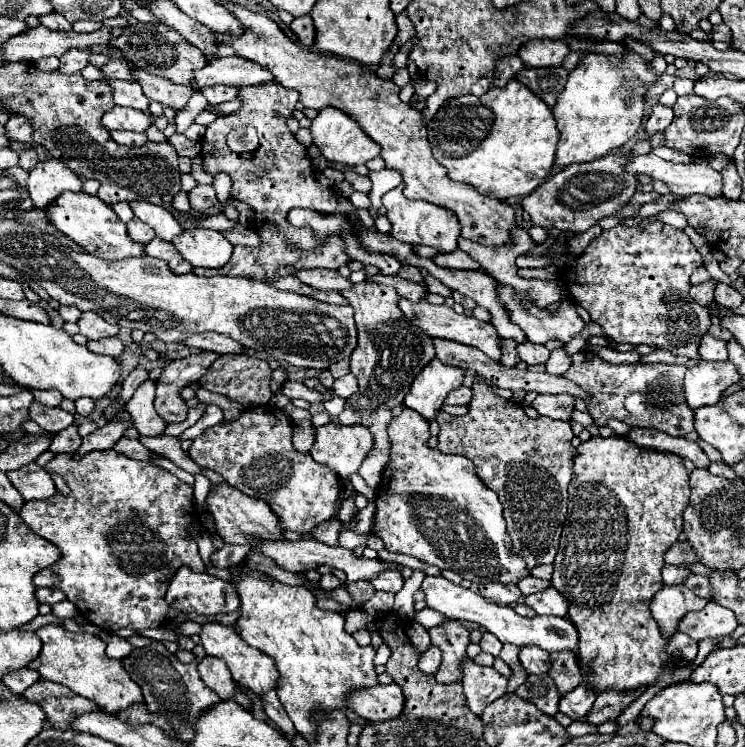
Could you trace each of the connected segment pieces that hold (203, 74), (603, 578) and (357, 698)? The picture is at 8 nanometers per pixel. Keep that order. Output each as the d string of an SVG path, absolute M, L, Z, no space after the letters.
M239 56L231 58L219 58L219 60L209 60L209 64L197 72L193 80L193 88L205 88L205 86L215 86L215 84L229 84L235 88L245 88L245 86L259 86L259 84L269 84L273 82L273 74Z
M591 436L591 440L581 442L577 446L577 456L573 460L573 480L569 484L569 516L567 516L567 526L563 526L563 534L561 534L561 546L559 552L555 556L555 572L551 578L553 588L557 588L567 600L569 600L569 612L567 618L575 624L577 632L579 632L579 654L583 656L583 680L589 684L589 688L595 694L601 694L605 690L635 690L641 686L651 686L655 684L655 680L661 674L673 674L675 668L671 668L671 662L679 662L673 656L667 656L663 650L667 646L667 638L663 636L659 624L653 620L649 604L655 596L655 592L659 592L663 588L663 578L661 578L661 568L665 566L665 552L671 548L671 544L677 540L677 536L681 534L683 528L683 510L689 502L689 474L683 466L683 460L677 454L671 452L659 452L659 450L647 450L647 448L639 448L633 442L629 442L623 436L611 436L611 438L601 438L601 436Z
M397 684L371 688L363 692L351 692L351 708L359 712L365 720L371 722L385 722L399 718L405 706L405 696Z

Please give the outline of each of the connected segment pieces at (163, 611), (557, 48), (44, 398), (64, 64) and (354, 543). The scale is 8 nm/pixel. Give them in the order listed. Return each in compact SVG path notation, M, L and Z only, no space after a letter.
M115 450L89 452L79 462L75 462L71 454L57 454L45 468L65 478L71 496L65 498L55 494L47 500L31 500L23 506L23 512L19 512L35 534L53 542L63 554L59 562L39 572L33 582L65 592L67 600L73 602L91 624L109 632L117 632L119 628L159 628L167 624L169 606L165 602L165 592L173 574L181 566L205 572L197 542L189 534L189 528L195 522L193 488L157 464L131 460Z
M529 40L519 48L517 54L523 64L531 68L559 66L563 56L569 54L569 46L565 40Z
M33 392L35 402L41 406L49 406L49 408L57 408L63 402L63 396L59 396L59 392Z
M71 50L71 52L63 54L59 60L61 60L59 72L63 72L63 74L75 74L75 72L81 72L89 64L89 52Z
M343 530L343 532L339 534L339 546L345 546L345 548L349 548L349 550L355 550L359 544L365 544L365 542L367 542L367 536L369 536L369 534L359 536L359 534L351 532L351 530Z

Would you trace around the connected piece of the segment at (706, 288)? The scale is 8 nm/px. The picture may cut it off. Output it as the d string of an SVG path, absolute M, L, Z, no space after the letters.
M711 278L711 280L703 282L703 284L693 286L693 288L691 288L691 298L693 298L697 304L701 304L701 306L709 306L709 304L711 304L711 300L713 300L715 284L717 284L717 280L713 280L713 278Z

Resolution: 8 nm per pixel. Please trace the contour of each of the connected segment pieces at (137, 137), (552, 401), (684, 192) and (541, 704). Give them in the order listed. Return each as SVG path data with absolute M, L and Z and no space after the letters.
M115 130L115 132L111 132L111 138L117 144L123 144L123 146L143 146L147 142L147 136L145 134L127 132L127 130Z
M539 394L531 406L539 412L539 416L547 416L553 420L569 420L573 412L573 396L569 394Z
M653 154L645 156L631 156L625 172L639 178L641 174L651 176L653 180L661 180L669 186L671 194L675 196L693 196L703 194L717 198L721 196L721 174L709 166L709 162L699 164L673 164L661 160Z
M529 676L525 684L521 684L515 692L527 702L533 702L541 712L555 716L559 712L559 692L551 680L551 676Z

